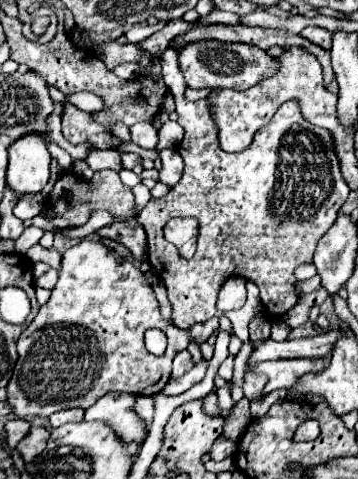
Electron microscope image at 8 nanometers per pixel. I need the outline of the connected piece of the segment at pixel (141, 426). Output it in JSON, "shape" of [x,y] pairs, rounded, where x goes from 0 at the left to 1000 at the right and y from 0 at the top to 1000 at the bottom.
{"shape":[[[296,820],[257,850],[240,854],[240,879],[291,879],[318,896],[330,916],[358,925],[397,929],[408,916],[408,883],[374,854],[380,825],[363,820]]]}

